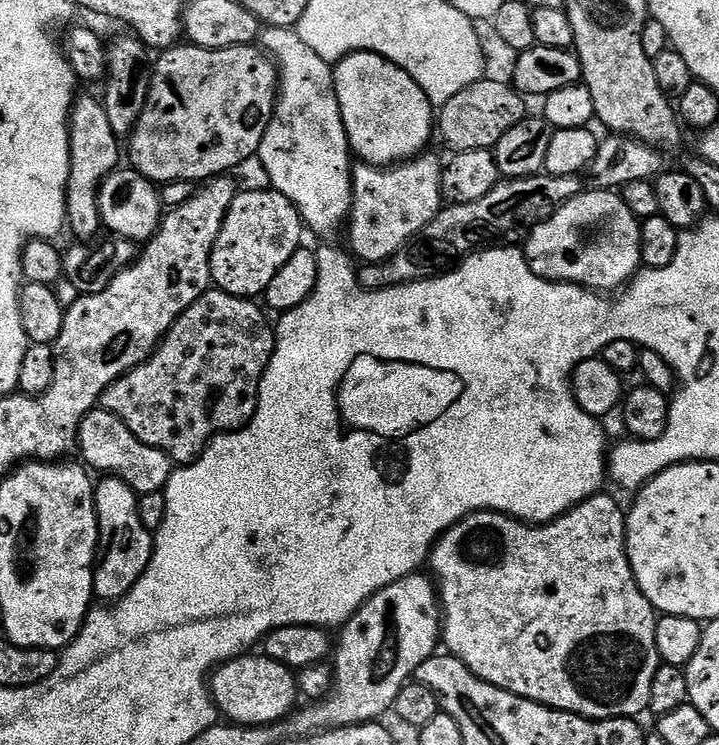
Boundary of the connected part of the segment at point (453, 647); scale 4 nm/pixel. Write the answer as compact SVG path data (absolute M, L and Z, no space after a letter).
M597 494L583 500L577 508L551 520L549 524L526 524L505 516L503 512L473 512L448 529L435 544L430 553L431 575L438 589L438 600L442 605L442 644L451 655L456 656L478 678L490 682L507 692L518 694L527 700L544 704L548 708L559 708L561 712L577 712L590 720L613 718L636 718L639 712L648 712L652 703L654 674L662 663L658 646L654 642L654 630L658 613L651 602L636 585L632 567L628 561L626 539L626 512L612 496Z

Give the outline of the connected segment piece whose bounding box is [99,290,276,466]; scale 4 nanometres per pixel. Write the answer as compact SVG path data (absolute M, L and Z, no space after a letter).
M219 290L204 292L202 298L198 298L198 302L194 302L194 306L190 306L177 318L174 326L160 341L160 347L148 359L142 361L138 367L129 370L125 376L118 378L107 388L104 396L100 399L99 407L105 408L110 414L117 416L138 439L146 442L146 446L154 446L158 450L162 450L171 458L173 465L183 466L191 464L193 460L198 460L215 436L234 432L237 428L244 427L252 419L253 414L256 413L256 399L260 393L260 379L264 377L264 371L270 362L272 351L276 345L276 334L273 325L264 321L263 311L265 312L265 309L252 298L231 296Z

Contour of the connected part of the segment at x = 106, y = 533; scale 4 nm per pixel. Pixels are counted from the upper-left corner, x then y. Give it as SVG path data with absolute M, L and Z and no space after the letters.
M104 476L94 484L94 502L96 503L96 521L100 527L98 559L92 573L92 590L95 599L100 602L115 602L142 578L146 566L152 557L153 533L142 526L138 518L140 496L126 482L117 476Z

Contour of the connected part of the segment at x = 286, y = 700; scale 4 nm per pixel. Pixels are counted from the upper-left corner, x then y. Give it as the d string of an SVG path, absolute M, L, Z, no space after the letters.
M245 654L219 665L210 676L210 696L216 701L219 715L236 726L271 726L279 724L297 707L298 693L293 669L282 662L274 662L263 654Z

